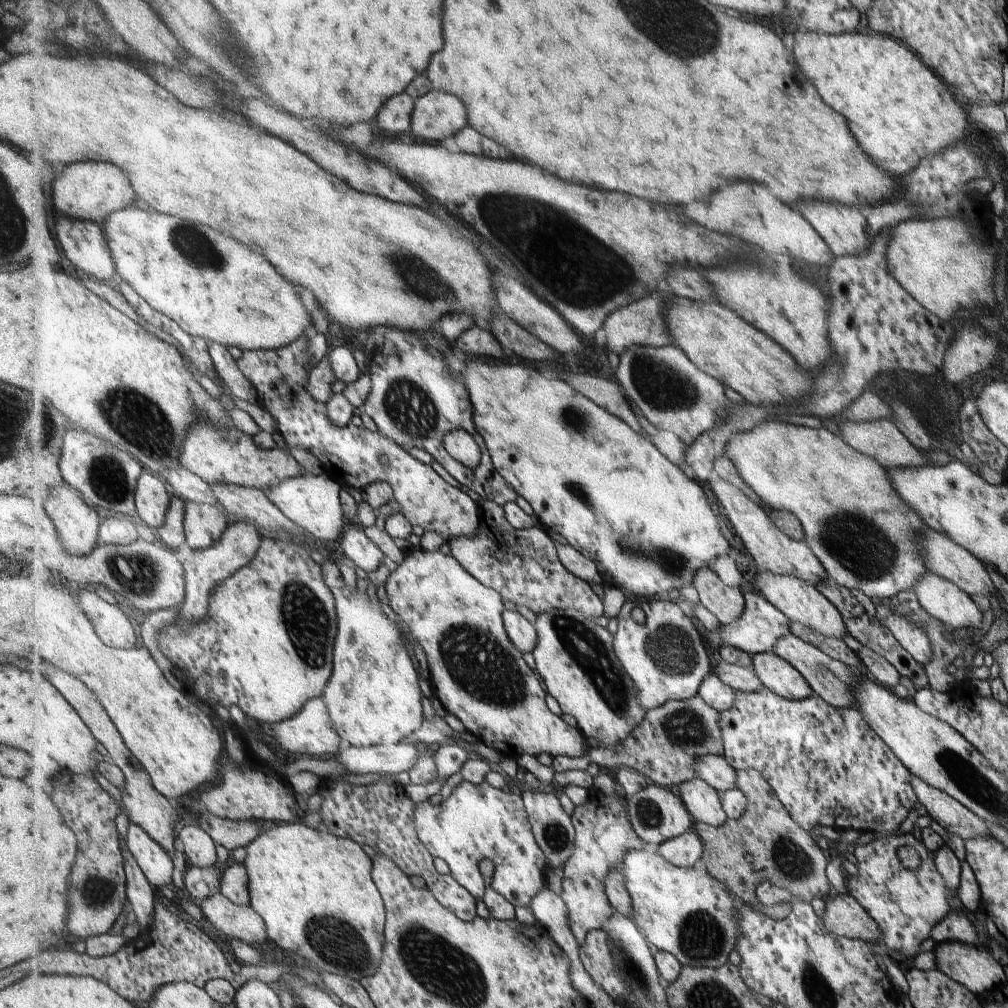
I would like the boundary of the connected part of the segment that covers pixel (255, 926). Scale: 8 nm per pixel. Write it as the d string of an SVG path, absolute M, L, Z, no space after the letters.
M219 892L202 901L200 909L215 928L233 939L241 939L257 948L263 948L271 939L266 920L251 904L235 904Z

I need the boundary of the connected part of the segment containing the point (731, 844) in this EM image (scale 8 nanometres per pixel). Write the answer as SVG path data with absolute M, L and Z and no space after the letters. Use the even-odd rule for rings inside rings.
M749 769L737 772L738 788L747 795L749 801L747 812L744 812L741 818L727 818L727 822L722 827L712 827L701 820L694 821L693 829L704 844L704 853L700 861L704 864L705 869L730 888L739 900L759 912L767 912L767 906L763 906L755 894L757 886L764 880L786 889L791 895L809 904L815 898L829 900L836 894L827 878L827 864L830 859L825 858L825 851L823 852L823 849L819 848L816 837L795 822L771 783L767 782L759 771Z

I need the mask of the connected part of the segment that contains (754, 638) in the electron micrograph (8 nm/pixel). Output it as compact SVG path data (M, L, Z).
M751 590L749 594L745 594L745 598L749 600L747 604L747 612L743 613L743 616L732 622L730 625L723 624L722 631L708 632L706 640L709 640L711 646L717 646L721 648L723 645L736 646L750 655L756 655L757 653L764 653L767 651L774 651L776 644L787 635L793 634L790 624L790 618L777 608L774 604L771 604L761 593Z

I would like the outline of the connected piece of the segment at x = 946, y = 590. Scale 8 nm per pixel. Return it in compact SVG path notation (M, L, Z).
M926 572L921 581L911 588L920 607L947 628L977 631L983 622L983 613L969 599L966 591L942 576Z

